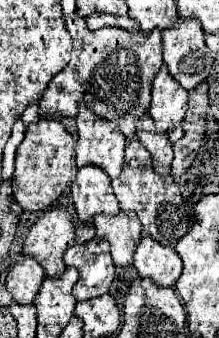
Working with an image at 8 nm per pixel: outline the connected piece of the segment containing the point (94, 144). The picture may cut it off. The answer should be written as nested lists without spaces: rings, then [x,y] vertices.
[[[79,105],[77,113],[77,145],[75,161],[77,167],[95,165],[103,169],[111,179],[121,173],[125,137],[119,129],[107,121],[95,117],[85,105]]]

